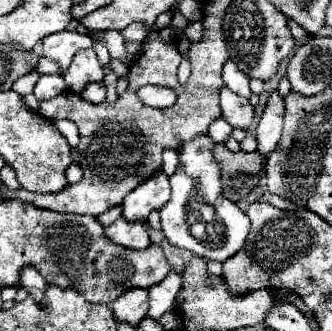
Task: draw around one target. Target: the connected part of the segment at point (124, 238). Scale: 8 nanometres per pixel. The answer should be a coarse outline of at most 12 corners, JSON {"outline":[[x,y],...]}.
{"outline":[[123,216],[105,228],[105,236],[135,250],[151,244],[147,224],[127,224]]}

